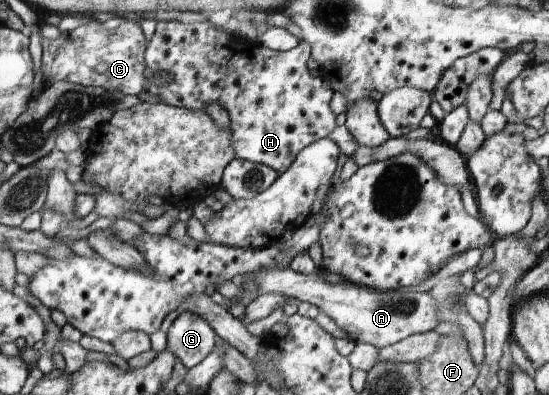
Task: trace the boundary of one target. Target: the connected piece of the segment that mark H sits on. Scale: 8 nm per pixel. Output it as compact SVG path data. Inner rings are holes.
M157 20L155 34L149 41L145 58L146 78L149 80L146 91L152 96L161 97L162 103L172 106L205 111L212 102L222 104L230 118L232 146L236 150L234 158L273 167L279 175L290 168L302 149L328 137L337 128L336 115L330 110L332 88L322 78L310 74L310 46L301 40L293 49L275 51L262 46L262 43L230 36L209 20L189 24ZM158 71L174 72L174 82L160 87L160 80L155 78Z

